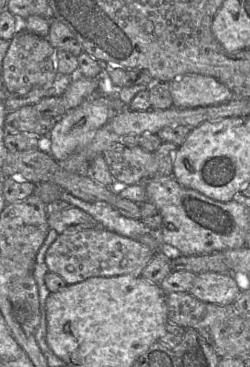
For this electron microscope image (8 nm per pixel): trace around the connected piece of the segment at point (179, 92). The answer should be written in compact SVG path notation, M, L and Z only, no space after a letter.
M188 73L169 83L173 106L178 108L218 105L234 98L234 93L212 76Z

